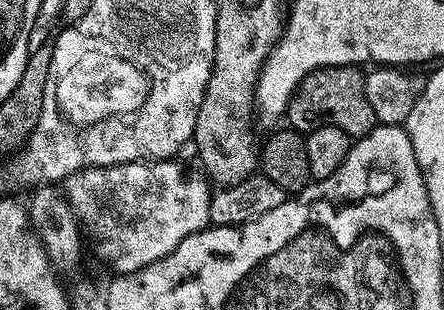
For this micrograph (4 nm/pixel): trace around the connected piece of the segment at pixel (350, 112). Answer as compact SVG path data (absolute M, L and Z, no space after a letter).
M356 65L323 67L311 71L288 102L287 126L297 133L307 133L319 127L333 127L353 137L368 135L377 126L377 122L374 109L370 109L370 101L366 101L364 76L365 72Z

